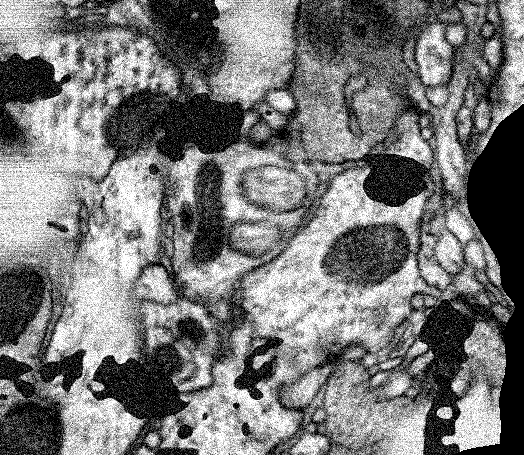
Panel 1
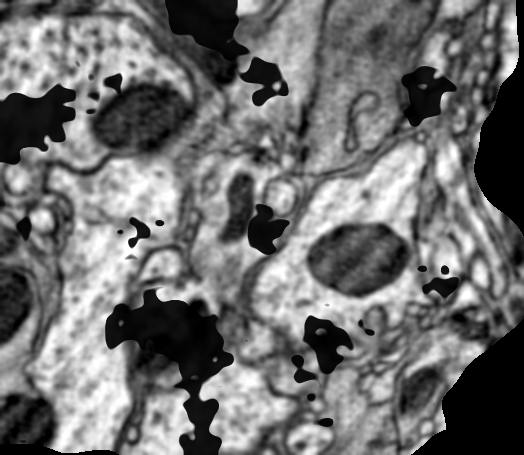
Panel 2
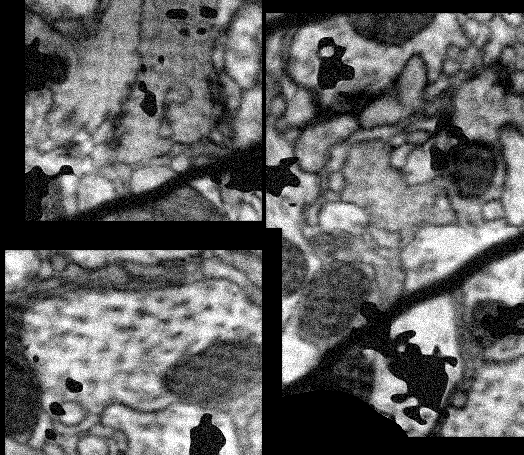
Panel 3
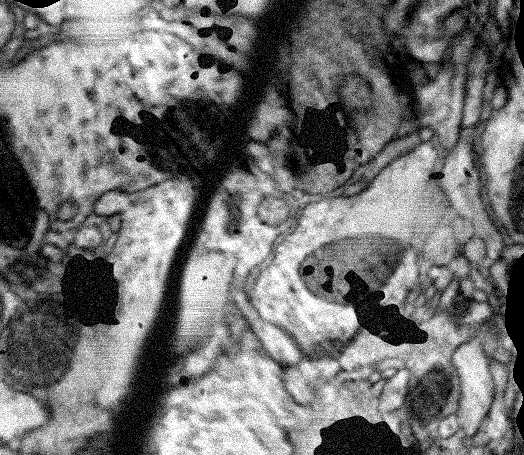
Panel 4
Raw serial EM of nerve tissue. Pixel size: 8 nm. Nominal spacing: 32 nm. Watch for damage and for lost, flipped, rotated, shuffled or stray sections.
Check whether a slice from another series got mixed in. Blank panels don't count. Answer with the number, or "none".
none

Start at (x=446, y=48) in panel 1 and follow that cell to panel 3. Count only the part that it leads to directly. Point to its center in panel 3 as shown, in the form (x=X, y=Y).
(x=241, y=62)

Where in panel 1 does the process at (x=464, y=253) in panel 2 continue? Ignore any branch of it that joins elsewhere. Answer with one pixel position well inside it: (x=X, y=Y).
(x=456, y=221)

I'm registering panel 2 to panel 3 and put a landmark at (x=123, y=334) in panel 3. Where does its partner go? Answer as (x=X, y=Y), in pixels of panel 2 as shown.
(x=57, y=64)

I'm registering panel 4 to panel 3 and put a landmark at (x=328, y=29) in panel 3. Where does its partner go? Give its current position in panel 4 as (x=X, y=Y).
(x=283, y=282)

